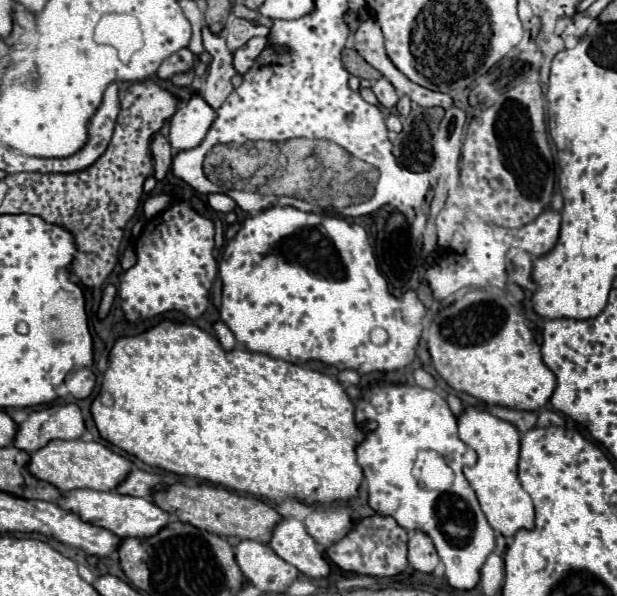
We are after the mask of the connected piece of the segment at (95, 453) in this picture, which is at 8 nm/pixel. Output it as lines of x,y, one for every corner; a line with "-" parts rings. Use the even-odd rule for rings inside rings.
50,441
42,449
30,453
28,471
42,481
48,481
58,491
72,489
96,489
96,491
112,491
130,471
130,461
108,447
96,441

